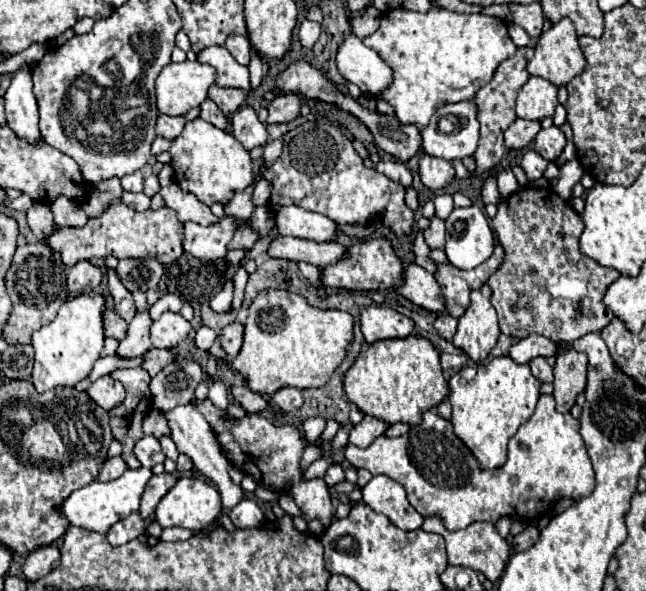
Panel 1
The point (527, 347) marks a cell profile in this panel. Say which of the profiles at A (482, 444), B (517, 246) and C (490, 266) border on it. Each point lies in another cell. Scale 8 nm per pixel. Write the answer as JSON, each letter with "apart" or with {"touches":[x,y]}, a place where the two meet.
{"A":{"touches":[515,361]},"B":{"touches":[544,337]},"C":"apart"}

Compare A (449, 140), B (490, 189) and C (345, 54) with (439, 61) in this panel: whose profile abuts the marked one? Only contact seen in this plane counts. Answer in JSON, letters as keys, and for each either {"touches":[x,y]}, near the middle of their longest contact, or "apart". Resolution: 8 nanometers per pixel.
{"A":{"touches":[442,106]},"B":"apart","C":{"touches":[384,61]}}

